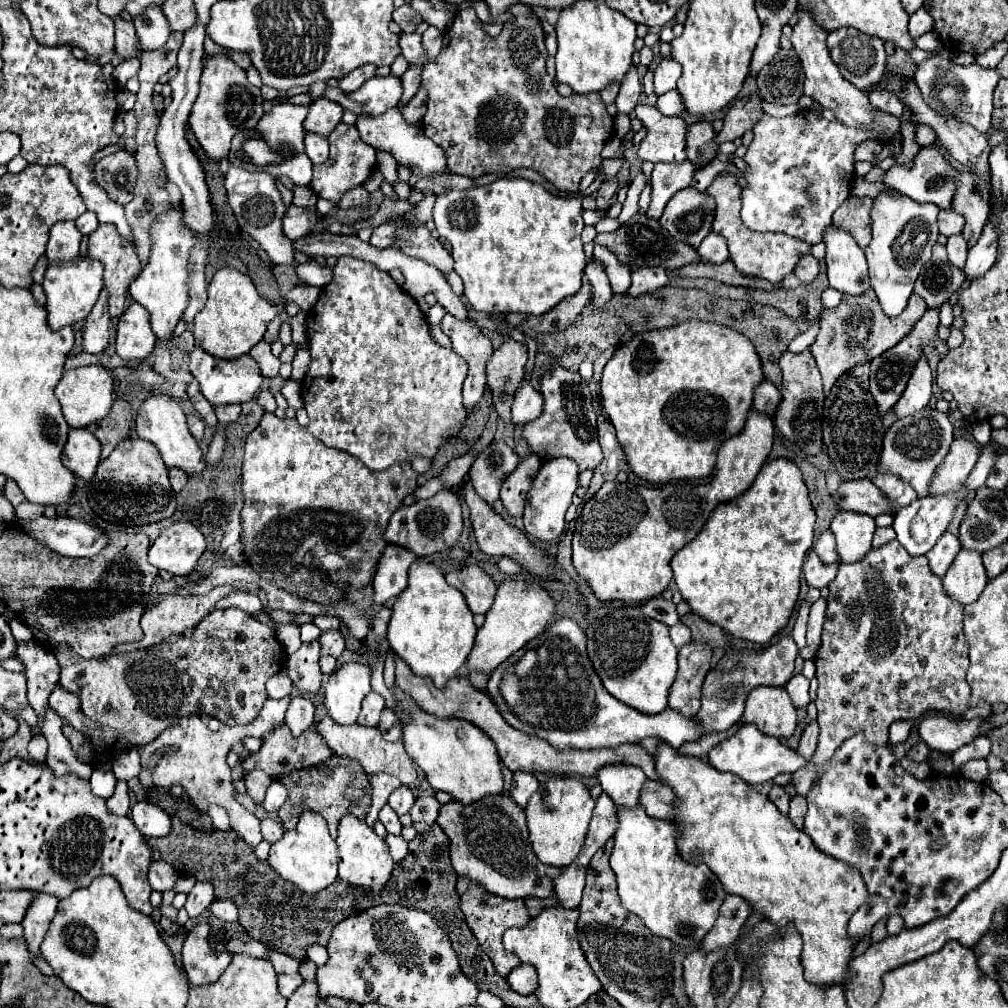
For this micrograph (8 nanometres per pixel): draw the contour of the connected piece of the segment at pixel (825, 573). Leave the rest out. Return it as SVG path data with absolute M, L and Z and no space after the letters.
M811 549L809 555L807 555L807 559L805 559L805 563L803 563L803 575L805 575L809 587L821 589L821 587L827 587L835 579L837 567L839 567L839 563L827 565L827 563L819 561L817 553Z

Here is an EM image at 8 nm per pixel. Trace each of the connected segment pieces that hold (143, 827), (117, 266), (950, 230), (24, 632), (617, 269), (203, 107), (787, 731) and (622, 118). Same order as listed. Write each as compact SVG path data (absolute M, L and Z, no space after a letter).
M145 801L137 803L131 809L131 821L145 837L165 837L171 831L169 815L163 809Z
M99 225L91 235L89 235L89 249L87 249L87 257L95 259L103 265L103 283L105 283L105 291L109 293L109 315L111 317L119 317L123 313L123 301L127 299L127 291L129 291L129 283L137 277L139 273L139 257L135 253L135 249L131 247L129 241L125 241L115 225Z
M947 209L947 211L939 213L937 223L939 223L939 233L949 237L949 235L959 235L961 233L961 229L965 225L965 219L963 219L963 215L955 213L953 209Z
M14 617L9 622L12 634L16 641L32 641L34 639L33 633L21 619Z
M595 245L595 253L593 253L597 259L605 259L607 261L607 275L611 279L611 287L613 287L613 293L617 295L625 295L627 289L629 289L629 283L631 283L631 271L627 265L621 265L617 261L617 257L607 251L607 249L601 249L601 245Z
M215 55L205 61L201 75L201 91L189 115L189 127L209 157L221 161L227 157L231 139L243 129L255 129L263 117L263 97L255 85L247 81L245 71L225 55Z
M761 685L747 695L743 721L757 725L757 729L765 735L787 739L797 727L797 711L785 687Z
M618 113L614 118L615 134L617 137L624 138L627 130L631 128L631 120L626 114Z

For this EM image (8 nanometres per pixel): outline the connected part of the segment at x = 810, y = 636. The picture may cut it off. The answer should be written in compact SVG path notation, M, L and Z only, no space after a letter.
M817 599L811 605L809 613L809 623L807 623L807 647L817 653L821 645L821 629L823 629L823 619L825 619L825 599Z

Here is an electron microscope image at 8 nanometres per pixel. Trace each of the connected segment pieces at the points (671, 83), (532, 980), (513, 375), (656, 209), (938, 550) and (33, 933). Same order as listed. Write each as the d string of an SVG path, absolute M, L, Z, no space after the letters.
M661 59L655 69L655 95L663 95L677 87L677 79L681 77L681 67L675 59Z
M519 965L509 973L507 981L511 989L521 995L531 995L537 989L537 973L531 965Z
M505 339L505 343L493 351L487 363L487 383L495 397L495 409L499 417L511 425L511 405L513 397L523 381L525 367L525 345L513 339Z
M685 161L681 165L657 163L655 169L653 169L653 175L651 175L651 187L653 187L651 205L645 211L645 215L651 217L651 219L659 219L661 213L663 213L661 209L667 205L669 197L675 195L677 191L689 187L691 185L691 177L693 177L693 173L697 169L699 167L693 165L691 161Z
M943 533L943 537L939 537L939 541L935 543L935 547L931 549L931 553L927 553L929 559L929 567L935 575L943 577L947 573L947 569L951 567L955 555L959 553L961 545L959 539L953 533Z
M37 893L31 907L27 909L27 915L23 919L23 929L25 929L25 941L27 941L27 949L31 959L43 957L41 955L41 943L43 937L55 917L57 911L57 897L51 897L49 893Z

